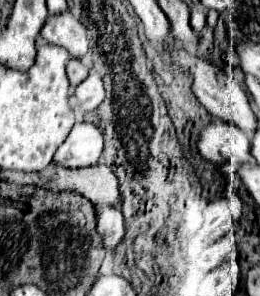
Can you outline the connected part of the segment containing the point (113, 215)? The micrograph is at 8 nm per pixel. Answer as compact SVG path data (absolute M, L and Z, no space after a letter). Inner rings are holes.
M96 205L96 217L98 217L98 233L104 239L106 251L114 251L120 239L124 237L124 221L122 211L118 207L100 207Z

